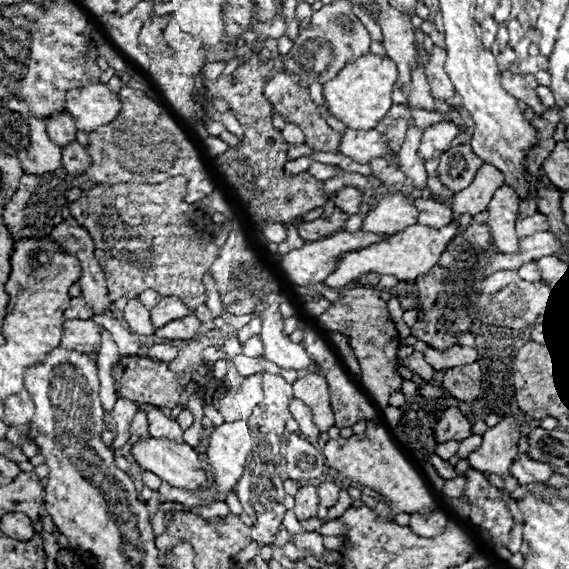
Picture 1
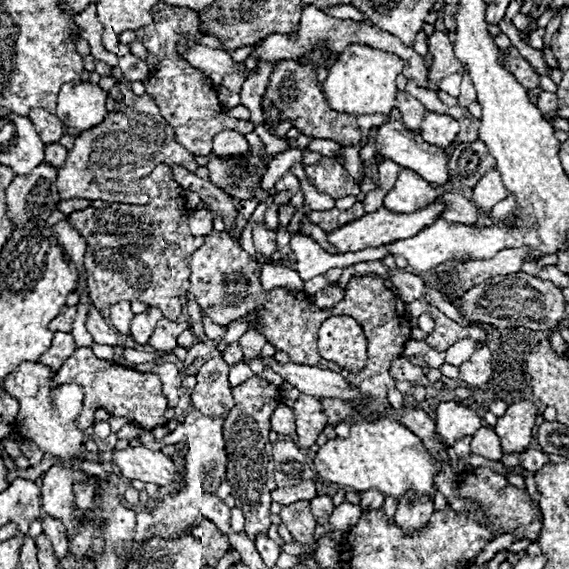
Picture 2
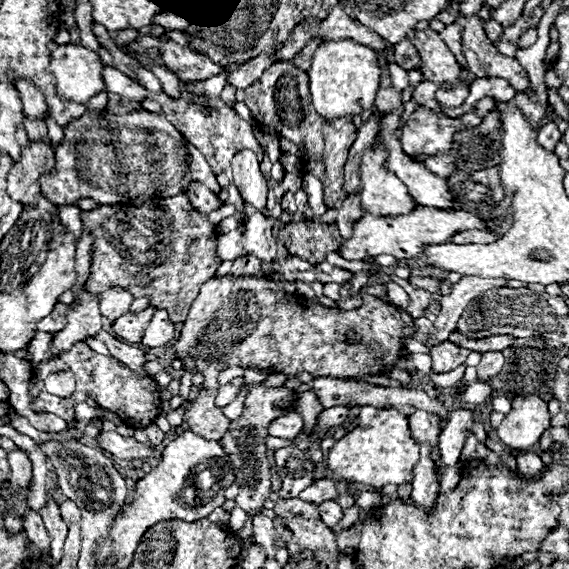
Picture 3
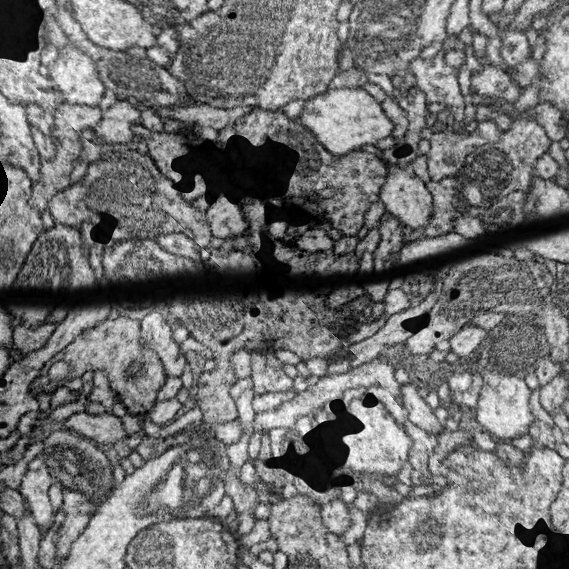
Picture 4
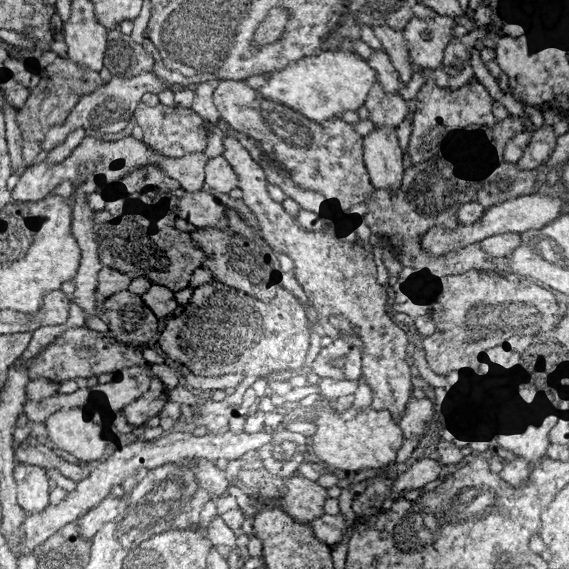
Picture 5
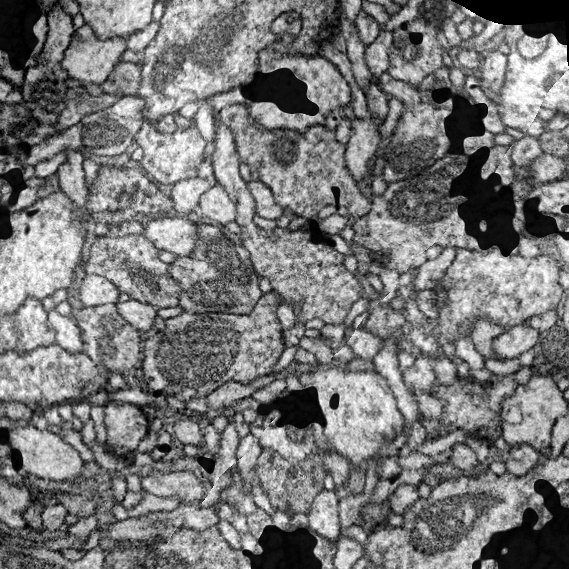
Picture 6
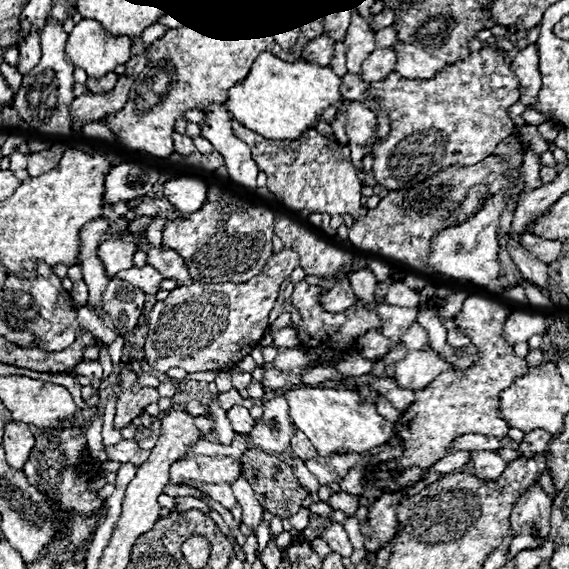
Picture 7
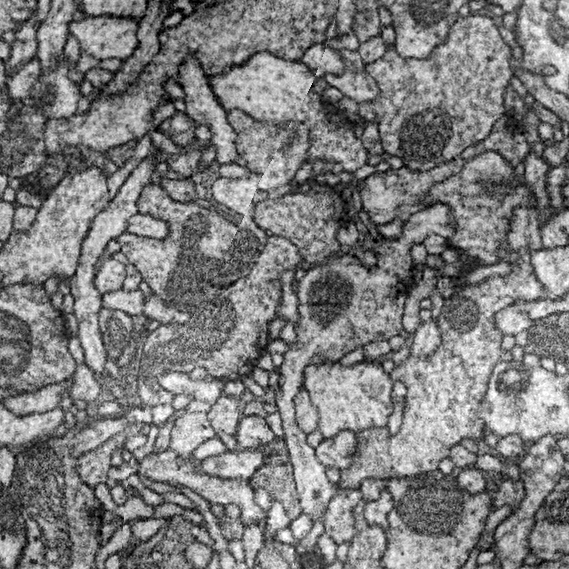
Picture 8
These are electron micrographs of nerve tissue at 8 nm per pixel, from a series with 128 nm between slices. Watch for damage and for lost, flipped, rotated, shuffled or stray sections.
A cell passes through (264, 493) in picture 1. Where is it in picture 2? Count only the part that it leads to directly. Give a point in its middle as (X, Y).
(248, 430)

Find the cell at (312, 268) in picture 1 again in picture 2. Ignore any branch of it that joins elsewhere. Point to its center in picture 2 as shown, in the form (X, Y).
(375, 230)

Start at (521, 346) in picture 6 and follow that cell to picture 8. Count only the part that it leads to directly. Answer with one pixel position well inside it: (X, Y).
(510, 322)

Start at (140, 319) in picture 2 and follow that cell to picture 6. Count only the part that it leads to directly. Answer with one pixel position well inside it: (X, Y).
(109, 340)

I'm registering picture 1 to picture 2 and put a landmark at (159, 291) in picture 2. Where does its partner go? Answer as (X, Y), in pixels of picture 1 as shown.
(173, 281)

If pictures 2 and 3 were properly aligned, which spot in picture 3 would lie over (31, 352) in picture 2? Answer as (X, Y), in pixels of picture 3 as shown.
(21, 343)

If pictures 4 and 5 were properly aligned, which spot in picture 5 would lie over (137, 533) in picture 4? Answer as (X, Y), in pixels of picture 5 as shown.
(129, 548)

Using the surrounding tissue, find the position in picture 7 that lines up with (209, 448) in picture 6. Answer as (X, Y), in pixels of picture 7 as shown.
(204, 408)

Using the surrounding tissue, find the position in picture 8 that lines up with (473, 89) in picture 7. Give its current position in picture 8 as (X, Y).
(467, 63)

